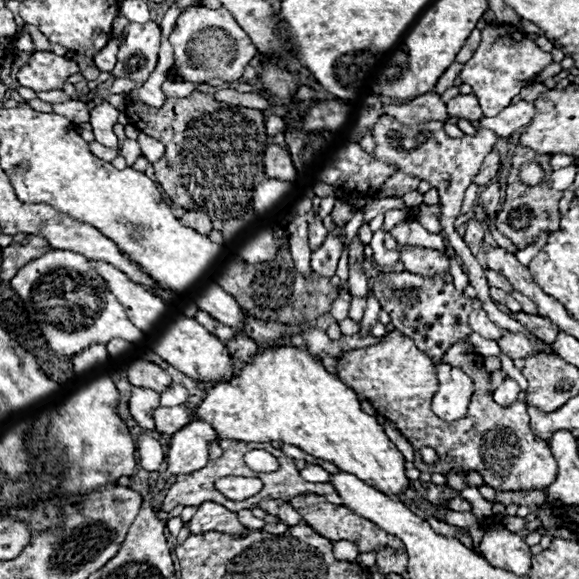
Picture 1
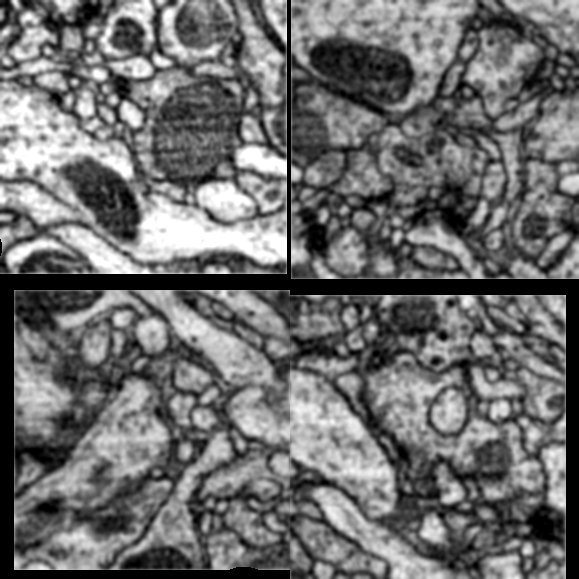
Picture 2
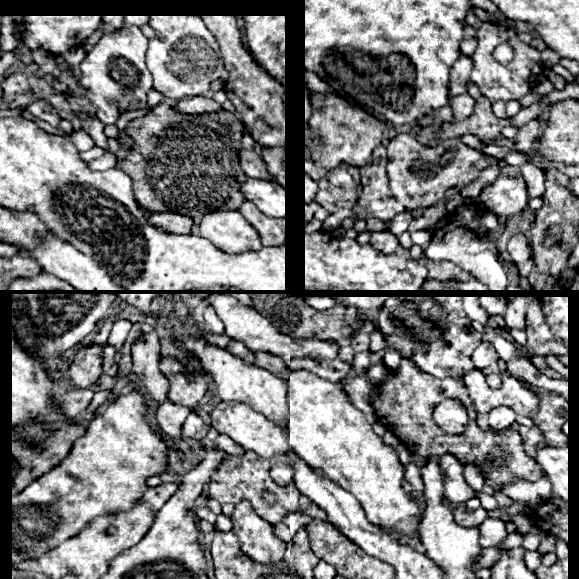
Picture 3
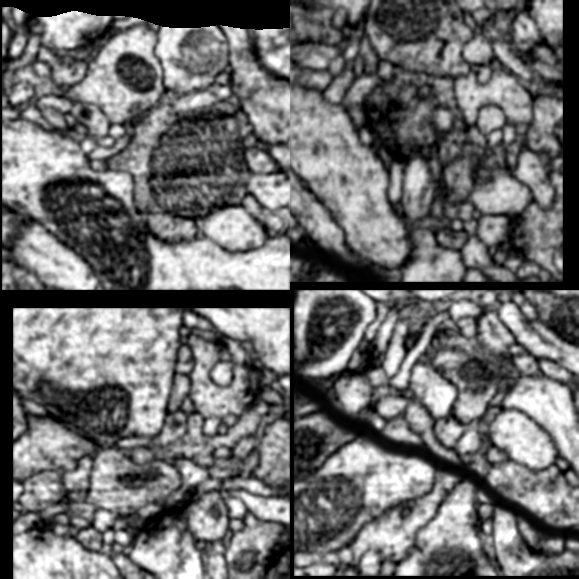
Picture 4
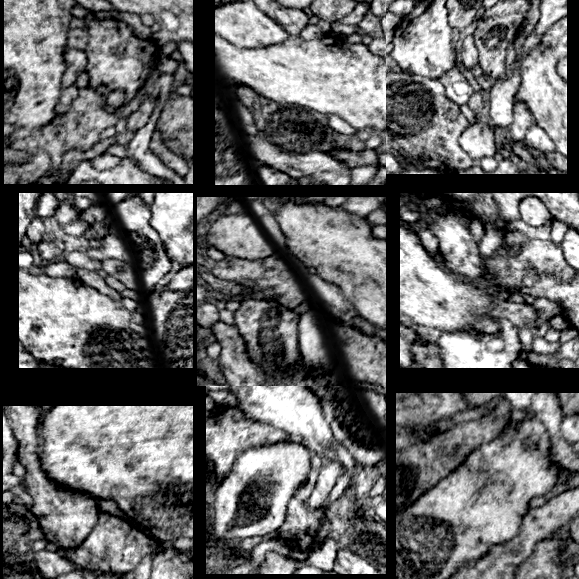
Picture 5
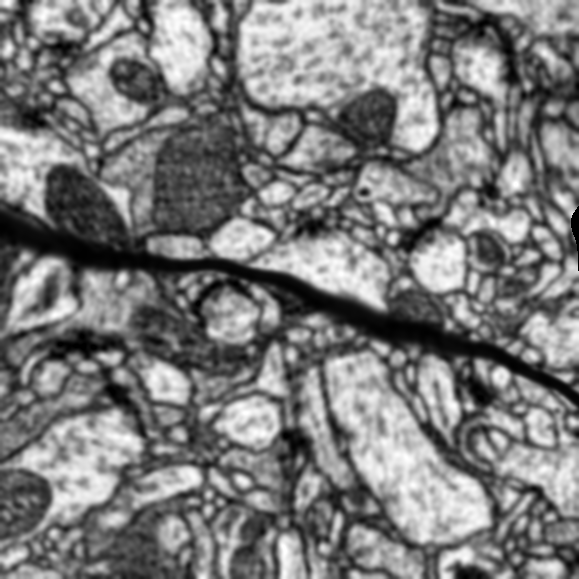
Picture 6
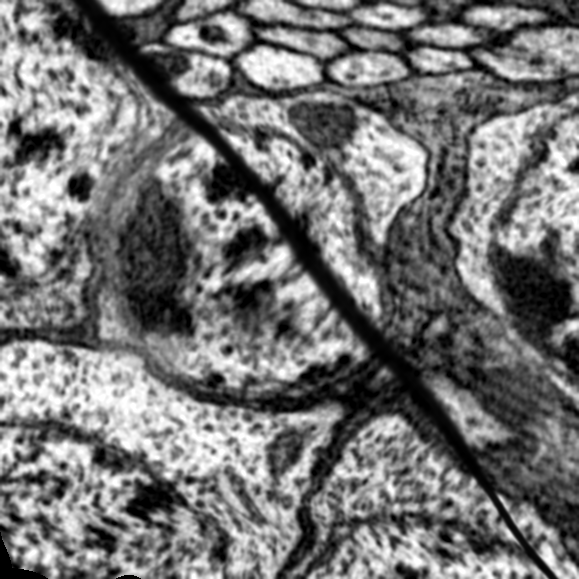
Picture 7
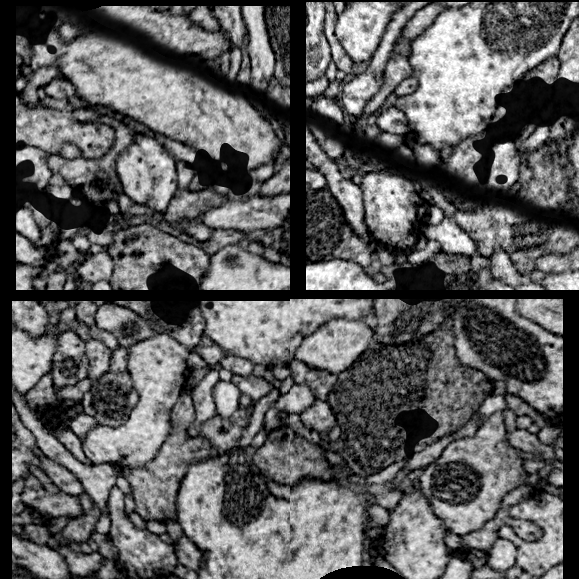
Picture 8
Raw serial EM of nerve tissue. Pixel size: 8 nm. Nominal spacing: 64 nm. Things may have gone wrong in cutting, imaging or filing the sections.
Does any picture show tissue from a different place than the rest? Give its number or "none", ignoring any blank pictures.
7

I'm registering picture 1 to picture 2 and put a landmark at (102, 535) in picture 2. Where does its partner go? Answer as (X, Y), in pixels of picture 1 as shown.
(74, 558)

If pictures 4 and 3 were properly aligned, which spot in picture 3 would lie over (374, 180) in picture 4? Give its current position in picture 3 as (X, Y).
(390, 465)

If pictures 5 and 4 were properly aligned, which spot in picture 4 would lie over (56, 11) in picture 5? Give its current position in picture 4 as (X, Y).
(161, 329)

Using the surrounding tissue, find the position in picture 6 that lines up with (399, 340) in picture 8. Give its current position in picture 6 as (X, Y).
(182, 236)

